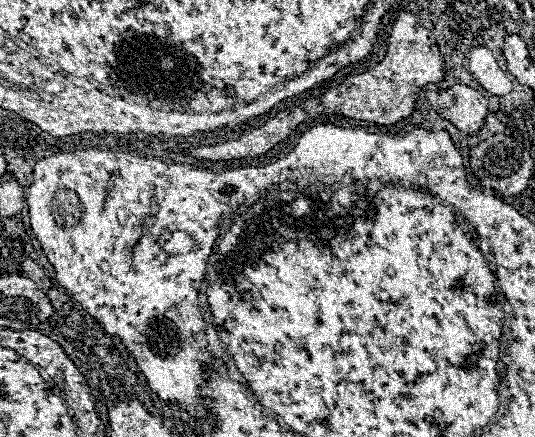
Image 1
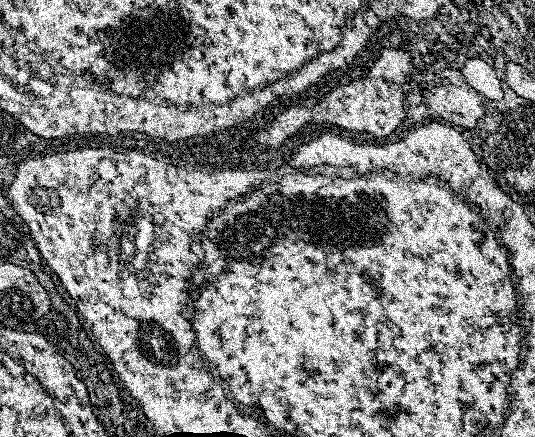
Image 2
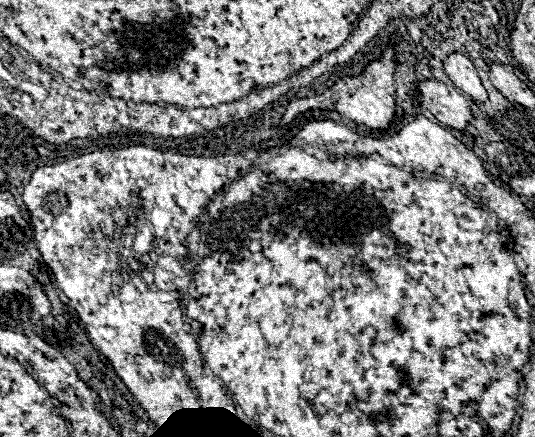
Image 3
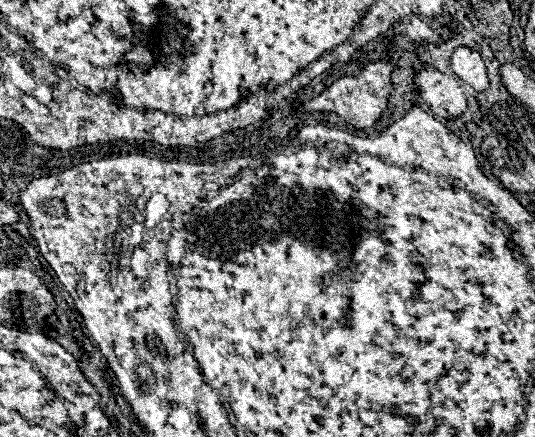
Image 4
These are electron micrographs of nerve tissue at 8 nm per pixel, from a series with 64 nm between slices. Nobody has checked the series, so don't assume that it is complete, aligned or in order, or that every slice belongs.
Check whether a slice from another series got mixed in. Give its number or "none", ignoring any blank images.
none

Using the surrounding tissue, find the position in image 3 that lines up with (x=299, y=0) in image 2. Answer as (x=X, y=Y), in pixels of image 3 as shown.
(x=312, y=2)

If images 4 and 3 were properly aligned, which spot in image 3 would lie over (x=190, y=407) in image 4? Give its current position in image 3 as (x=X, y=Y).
(x=191, y=399)

